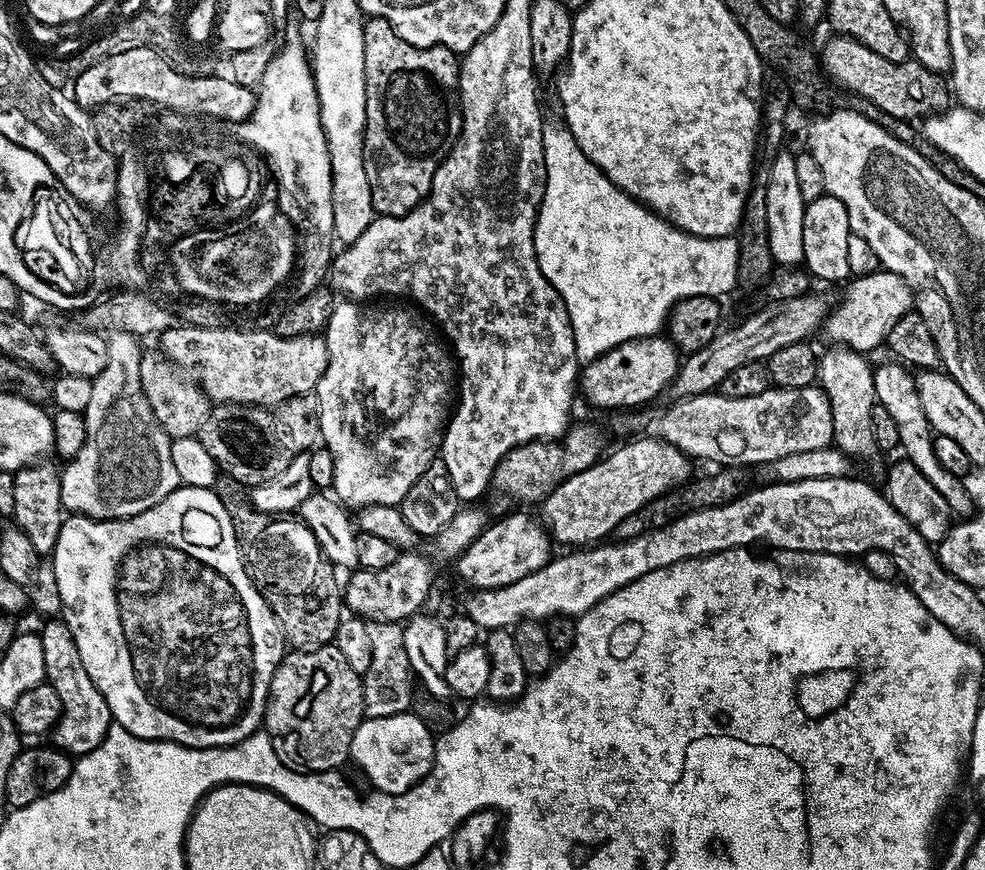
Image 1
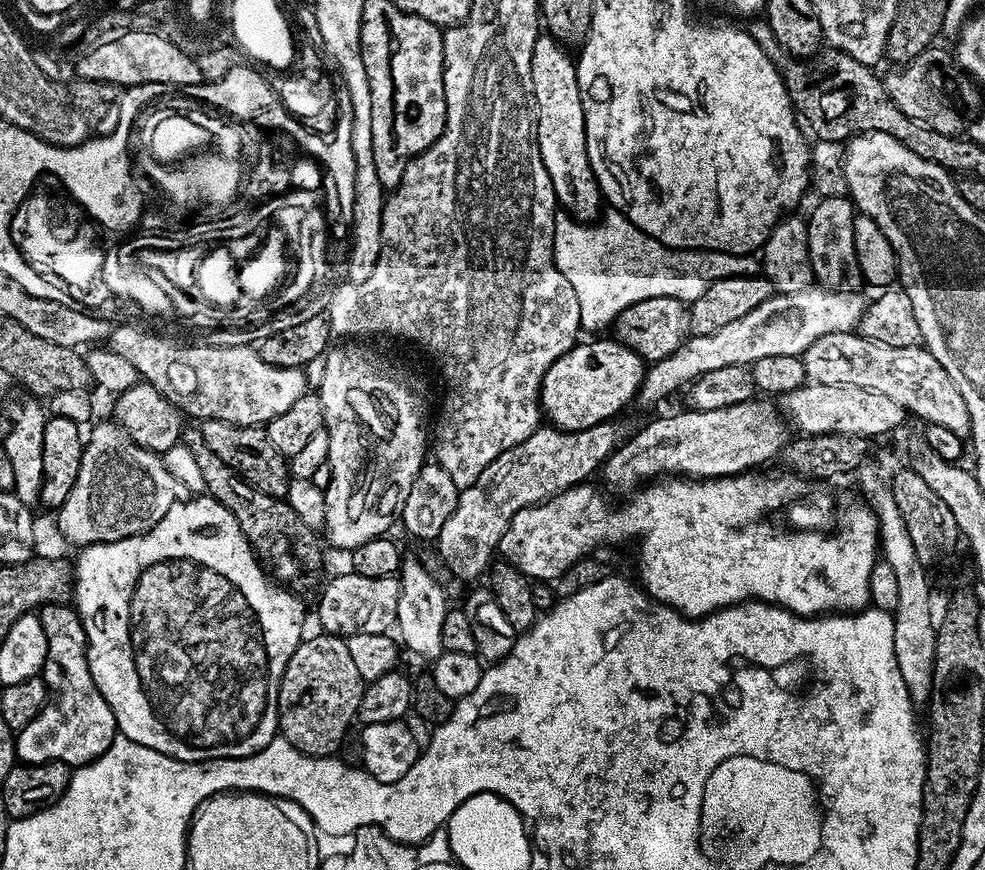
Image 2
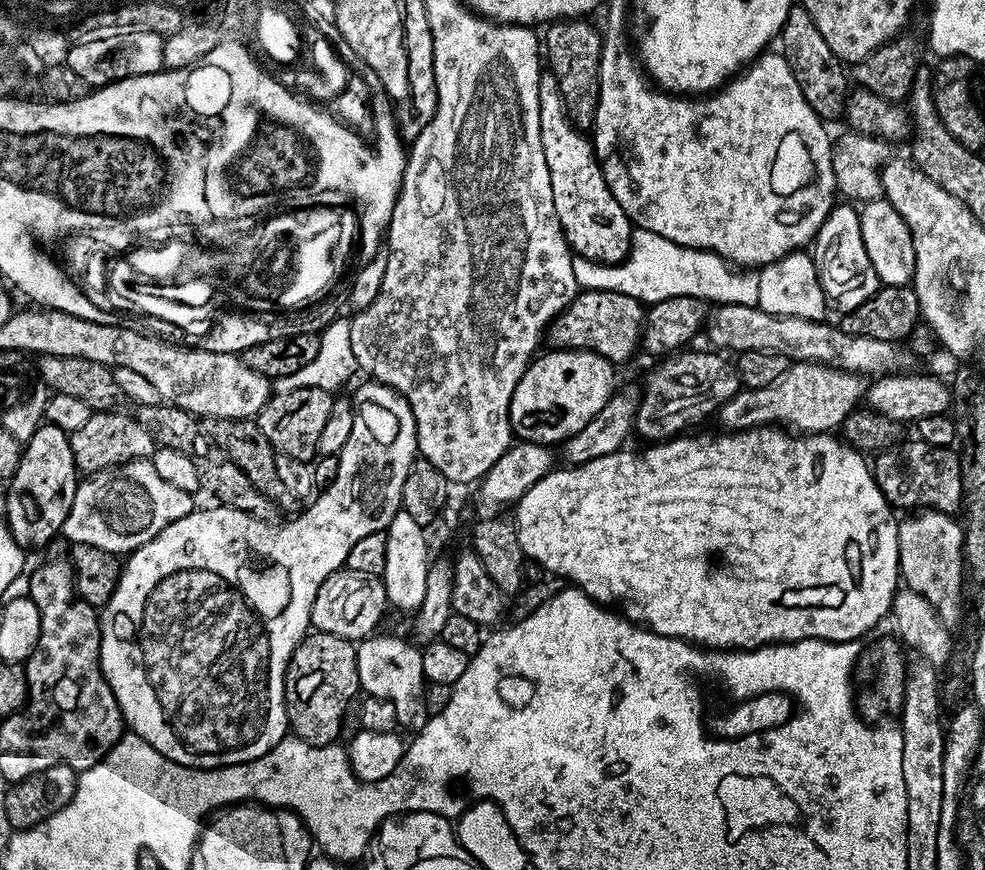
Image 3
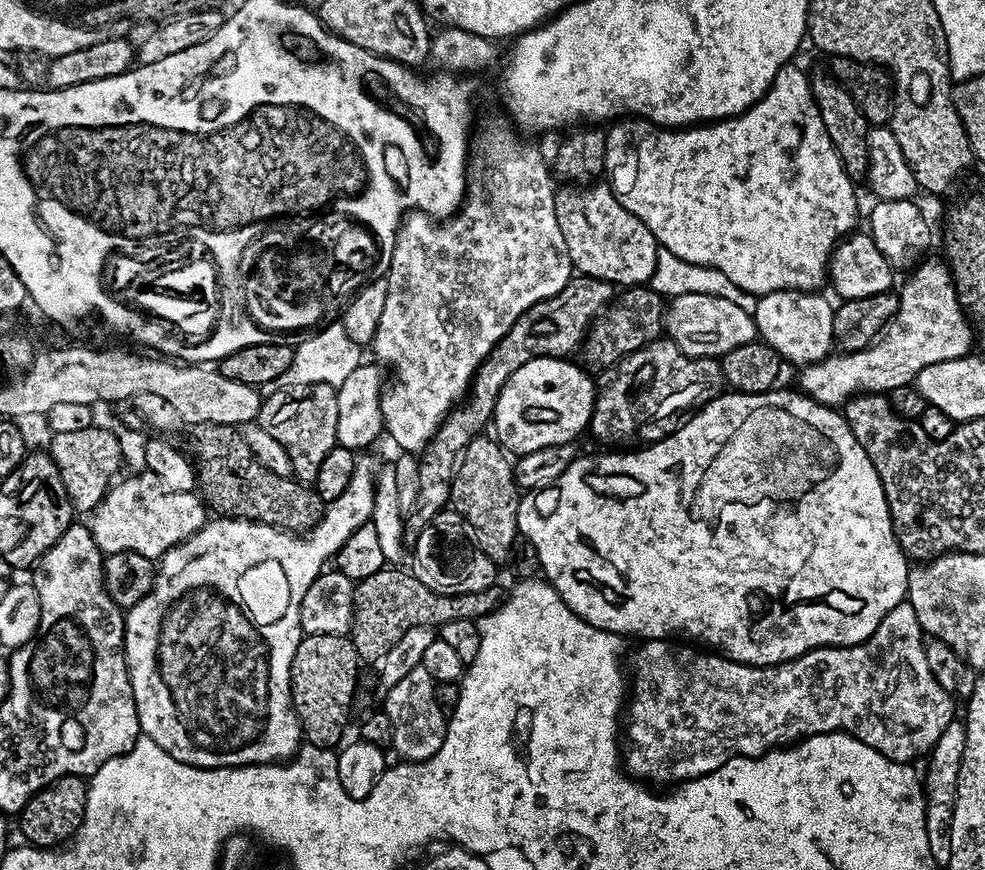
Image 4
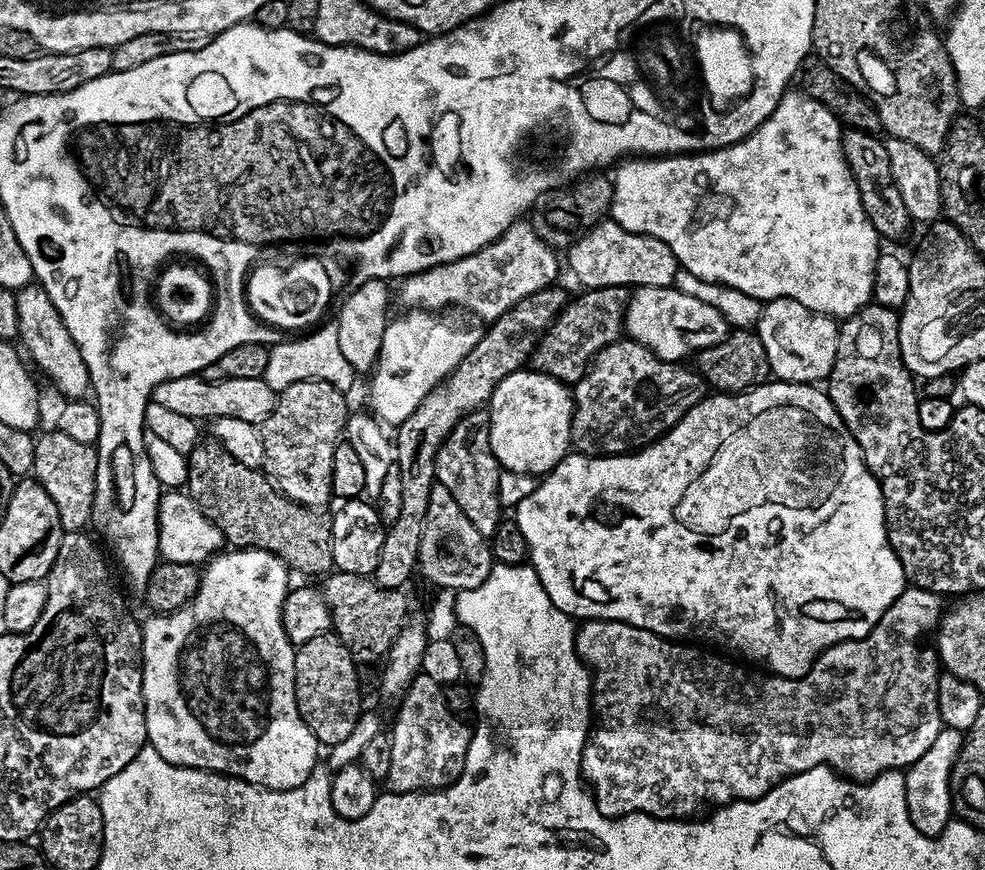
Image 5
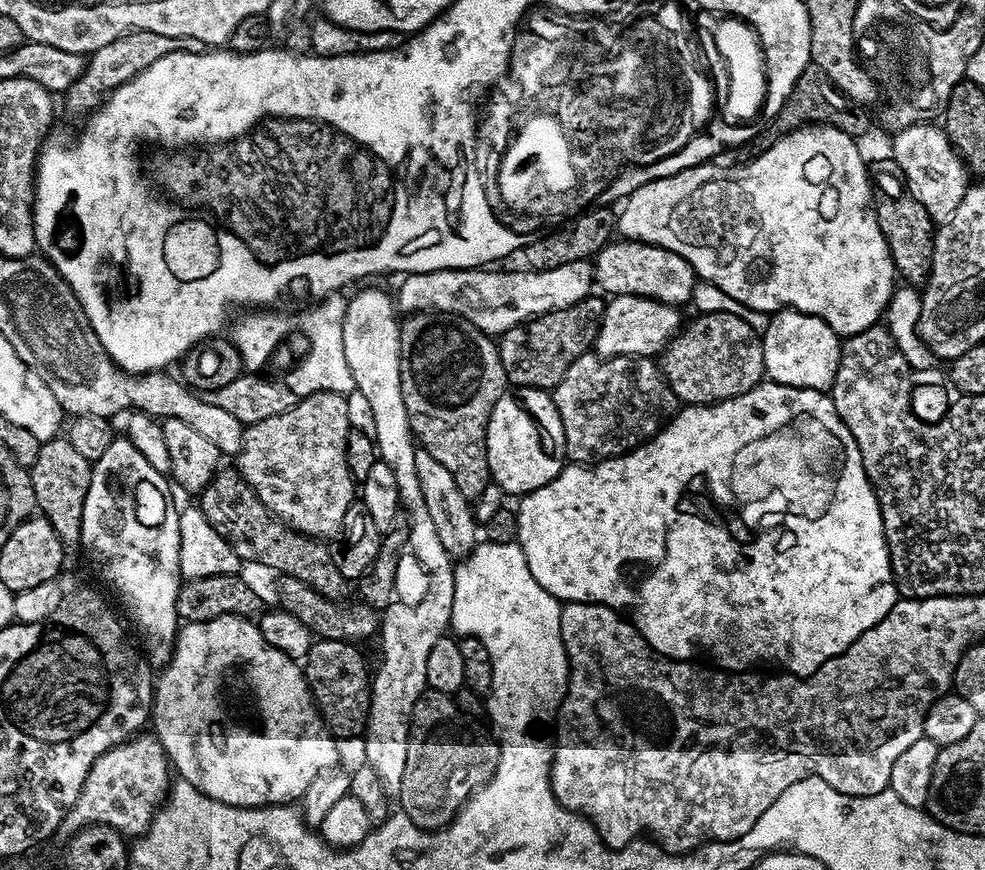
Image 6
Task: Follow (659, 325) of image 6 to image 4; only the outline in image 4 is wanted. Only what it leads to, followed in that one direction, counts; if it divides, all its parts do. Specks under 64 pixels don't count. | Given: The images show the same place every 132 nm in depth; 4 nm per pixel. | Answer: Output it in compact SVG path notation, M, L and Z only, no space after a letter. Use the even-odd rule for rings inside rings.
M682 294L667 301L664 309L664 332L688 356L711 356L723 358L730 350L746 346L757 339L756 321L753 313L743 308L743 303L731 298L718 298L714 294Z

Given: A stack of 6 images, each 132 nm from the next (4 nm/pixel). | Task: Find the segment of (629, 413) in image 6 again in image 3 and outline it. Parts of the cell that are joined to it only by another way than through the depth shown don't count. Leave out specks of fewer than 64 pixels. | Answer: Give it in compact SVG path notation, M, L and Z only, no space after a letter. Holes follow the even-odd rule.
M681 350L661 359L648 381L643 382L634 432L648 440L644 442L667 442L695 429L695 424L702 423L707 416L715 417L721 406L741 391L740 375L727 355L716 350L692 351Z

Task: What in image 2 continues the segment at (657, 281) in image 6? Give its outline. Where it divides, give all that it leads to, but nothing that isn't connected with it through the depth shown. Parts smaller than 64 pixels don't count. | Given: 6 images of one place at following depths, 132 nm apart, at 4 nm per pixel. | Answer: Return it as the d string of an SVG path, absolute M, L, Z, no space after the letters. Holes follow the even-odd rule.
M547 34L537 36L534 42L534 54L530 58L530 82L534 86L538 146L542 154L542 162L546 166L546 174L550 174L550 182L554 186L559 207L573 220L595 221L601 215L602 193L586 150L586 118L582 110L582 94L578 90L576 60L573 53L552 36Z

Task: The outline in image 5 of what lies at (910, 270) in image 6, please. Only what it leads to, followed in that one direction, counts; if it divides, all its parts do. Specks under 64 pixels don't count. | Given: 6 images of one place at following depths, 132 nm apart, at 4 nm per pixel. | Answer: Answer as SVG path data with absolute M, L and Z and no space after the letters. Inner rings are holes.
M845 127L840 138L840 145L848 163L848 169L852 171L852 176L856 180L862 206L874 226L876 235L885 241L902 239L907 234L908 227L913 227L914 221L904 203L900 201L896 185L888 178L880 180L880 172L882 176L888 171L888 155L884 149L884 140L857 128Z

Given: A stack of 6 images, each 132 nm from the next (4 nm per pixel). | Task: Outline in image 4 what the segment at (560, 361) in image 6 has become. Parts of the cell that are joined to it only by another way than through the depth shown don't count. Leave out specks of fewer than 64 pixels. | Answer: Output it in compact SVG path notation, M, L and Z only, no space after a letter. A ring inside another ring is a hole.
M628 286L597 316L587 337L578 349L579 359L588 370L603 370L617 364L624 356L634 354L650 342L661 339L664 332L665 297L650 286Z

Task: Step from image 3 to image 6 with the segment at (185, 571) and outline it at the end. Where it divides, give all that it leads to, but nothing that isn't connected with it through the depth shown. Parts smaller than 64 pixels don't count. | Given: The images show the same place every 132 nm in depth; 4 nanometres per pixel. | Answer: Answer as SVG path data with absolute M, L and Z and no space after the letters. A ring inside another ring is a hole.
M219 616L197 624L185 623L179 629L172 656L168 659L167 664L163 665L161 672L164 673L161 676L159 673L154 684L154 703L150 713L151 723L153 725L156 723L154 735L160 739L169 765L175 771L176 768L180 771L179 779L190 782L190 786L202 790L202 794L206 794L226 806L238 806L239 808L264 808L267 804L290 804L303 797L306 786L310 786L310 782L314 782L314 778L318 778L318 774L337 767L337 741L324 727L324 721L316 711L312 693L308 690L308 681L304 678L301 665L286 654L282 654L282 650L268 644L266 638L262 638L259 623L242 616Z

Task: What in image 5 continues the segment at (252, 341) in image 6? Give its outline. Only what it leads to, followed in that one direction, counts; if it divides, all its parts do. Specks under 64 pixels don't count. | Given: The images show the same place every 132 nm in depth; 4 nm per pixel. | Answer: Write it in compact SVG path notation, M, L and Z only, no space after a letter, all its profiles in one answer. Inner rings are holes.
M330 322L315 330L309 331L301 340L292 340L296 338L284 338L281 344L273 343L268 353L266 370L262 379L276 391L277 394L283 392L286 386L294 382L303 380L325 380L334 385L339 392L345 394L351 393L352 379L354 373L350 362L342 358L342 350L338 346L338 330L336 324ZM325 327L325 328L324 328ZM317 331L317 332L316 332ZM309 335L309 336L308 336Z

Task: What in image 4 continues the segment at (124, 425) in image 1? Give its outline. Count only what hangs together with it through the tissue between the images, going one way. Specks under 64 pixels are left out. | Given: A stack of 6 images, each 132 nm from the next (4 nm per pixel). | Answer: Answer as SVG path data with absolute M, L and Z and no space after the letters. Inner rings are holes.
M140 470L137 476L124 480L121 484L113 483L108 493L100 500L98 507L90 513L90 527L94 542L100 547L100 551L110 552L137 552L143 556L162 558L183 540L189 540L191 536L206 523L206 505L196 492L183 492L182 490L170 490L161 482L153 472Z

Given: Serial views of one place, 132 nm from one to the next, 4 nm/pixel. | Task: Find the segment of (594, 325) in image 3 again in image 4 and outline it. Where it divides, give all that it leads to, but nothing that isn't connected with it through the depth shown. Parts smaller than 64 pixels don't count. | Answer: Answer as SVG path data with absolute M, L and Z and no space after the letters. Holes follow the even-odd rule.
M573 275L558 294L530 306L510 330L506 330L503 338L496 343L494 350L480 364L476 376L472 379L470 395L459 406L449 412L448 417L440 423L440 429L434 438L419 453L418 459L418 502L413 512L407 513L404 522L405 545L415 546L422 530L434 518L434 514L445 511L452 498L452 479L458 467L458 457L465 446L489 427L492 415L496 413L498 394L502 386L518 370L518 366L526 366L534 358L555 356L568 358L584 343L589 328L597 316L612 303L614 299L613 285L593 276Z

